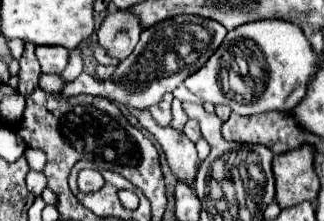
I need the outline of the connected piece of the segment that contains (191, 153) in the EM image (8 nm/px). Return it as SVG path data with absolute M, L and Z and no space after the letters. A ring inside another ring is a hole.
M128 107L128 111L160 143L162 151L166 153L166 159L168 159L168 165L170 165L174 177L178 181L184 181L188 187L192 187L194 177L196 177L196 167L200 163L194 143L188 141L186 135L176 131L176 129L158 127L158 123L154 123L154 119L148 111L134 111L134 107Z

